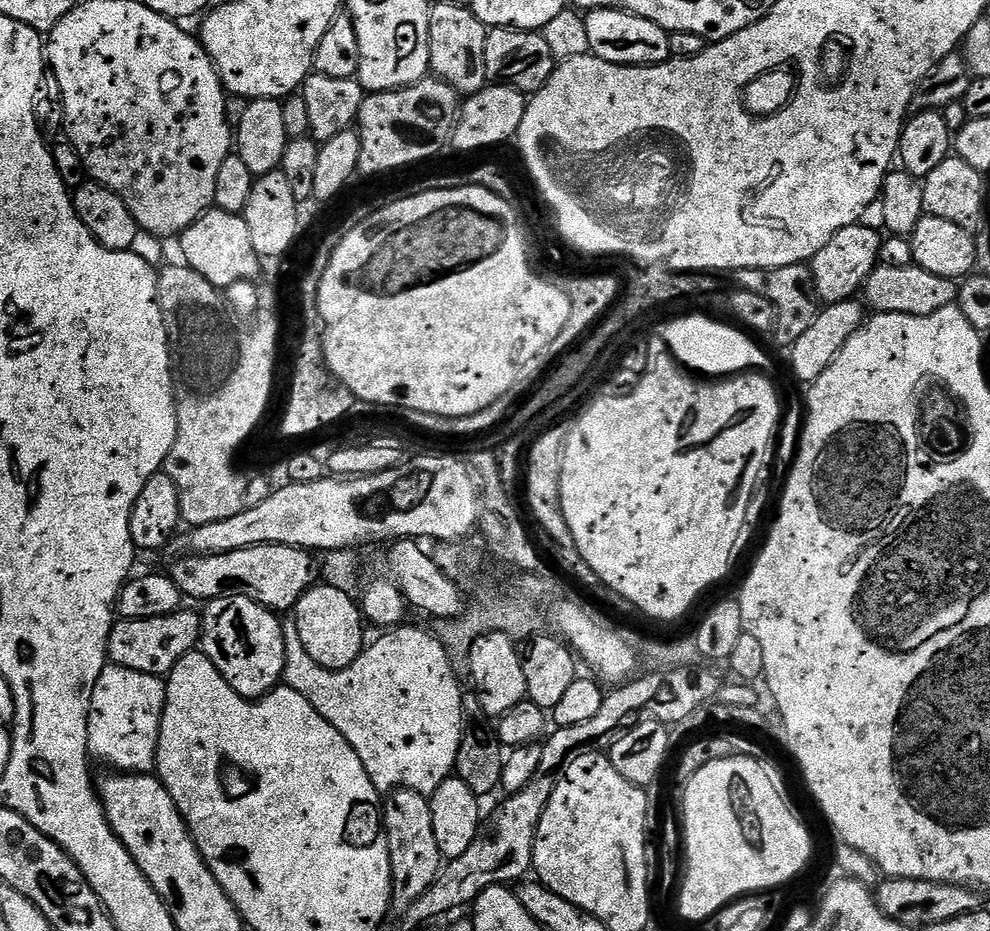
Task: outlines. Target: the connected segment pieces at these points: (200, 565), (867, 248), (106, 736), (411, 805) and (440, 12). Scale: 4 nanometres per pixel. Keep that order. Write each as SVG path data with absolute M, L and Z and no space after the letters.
M259 544L258 546L250 546L249 548L243 548L242 550L230 550L226 554L214 554L213 556L201 556L199 554L188 554L185 555L185 560L180 560L176 565L170 569L170 575L172 580L178 586L181 597L187 598L188 596L192 600L201 600L201 602L207 602L210 600L216 600L220 596L245 596L250 598L254 602L261 604L263 608L271 608L273 612L277 614L288 614L293 611L296 607L296 603L304 597L305 592L309 588L313 587L318 580L318 564L314 559L312 561L313 553L307 548L295 548L294 546L286 546L285 544Z
M861 223L846 226L846 230L838 230L838 234L834 234L834 238L830 238L830 242L826 242L826 246L822 246L822 250L818 250L818 254L812 257L810 267L814 274L814 286L816 294L821 305L837 304L838 302L846 302L853 299L863 289L864 283L870 278L870 274L880 264L880 241L881 233L869 226Z
M105 663L102 674L98 674L98 682L94 682L94 694L90 698L89 753L120 774L151 773L156 767L158 734L165 706L166 683L161 677Z
M397 788L395 792L387 793L382 804L382 815L392 863L392 908L402 914L431 888L442 871L438 838L434 838L432 805L427 796L409 788Z
M451 2L433 3L428 17L428 67L431 75L435 79L445 80L461 97L467 98L475 92L481 92L489 83L486 74L486 38L489 29L472 13L471 7L454 6Z

